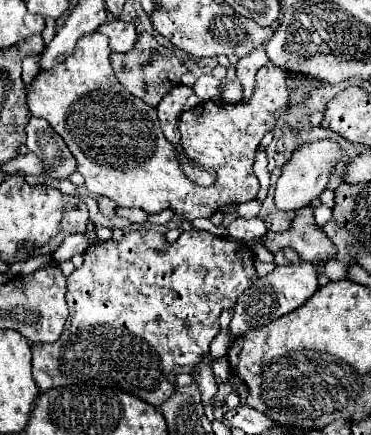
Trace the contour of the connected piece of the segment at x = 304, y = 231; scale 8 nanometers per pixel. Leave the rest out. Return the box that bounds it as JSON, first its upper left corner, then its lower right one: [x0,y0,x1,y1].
[263,208,337,264]

